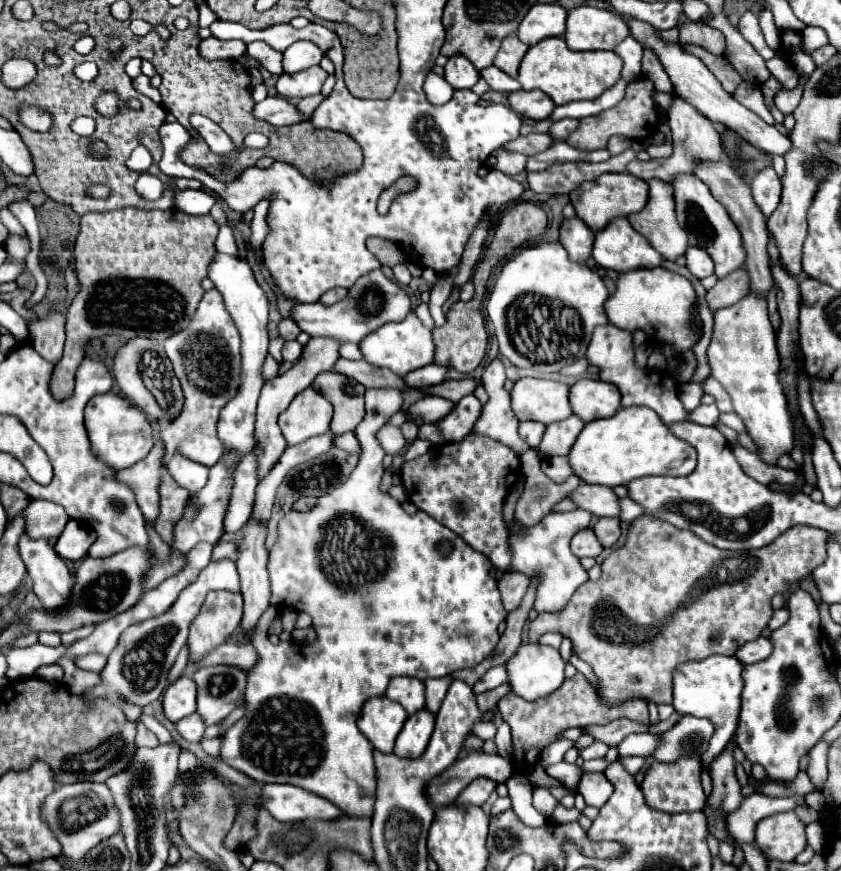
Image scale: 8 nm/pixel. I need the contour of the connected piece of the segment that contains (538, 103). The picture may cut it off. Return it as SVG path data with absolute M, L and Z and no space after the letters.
M519 90L519 92L509 94L509 106L517 114L531 120L545 120L551 116L555 108L553 100L545 92L539 92L539 90L531 90L531 92Z

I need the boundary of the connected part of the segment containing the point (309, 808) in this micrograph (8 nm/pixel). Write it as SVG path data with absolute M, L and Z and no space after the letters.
M265 784L261 788L259 806L267 808L267 812L279 822L333 820L343 816L343 812L329 800L289 784Z

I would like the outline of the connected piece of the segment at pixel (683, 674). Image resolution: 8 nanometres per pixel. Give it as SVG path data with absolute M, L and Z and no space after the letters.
M711 656L699 662L685 662L675 670L673 678L673 708L681 714L703 716L715 724L715 738L709 744L709 750L703 754L703 768L709 770L711 760L729 744L735 736L741 710L741 692L743 692L743 664L735 656Z

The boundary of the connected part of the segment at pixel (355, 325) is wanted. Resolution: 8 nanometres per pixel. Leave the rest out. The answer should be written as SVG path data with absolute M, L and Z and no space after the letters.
M373 270L371 274L361 276L353 288L349 288L349 296L335 306L315 304L295 304L291 308L291 318L297 326L309 336L329 336L337 342L355 342L359 344L367 334L381 328L387 322L399 322L411 312L411 300L395 282L391 282L381 270Z

